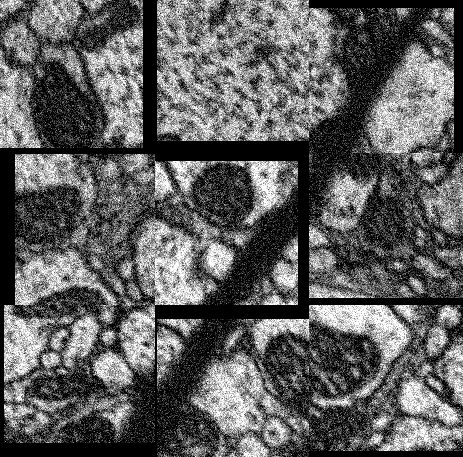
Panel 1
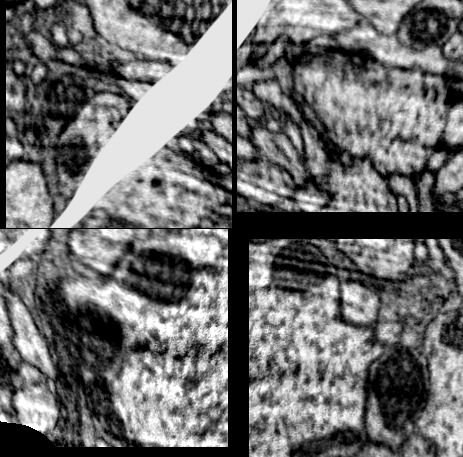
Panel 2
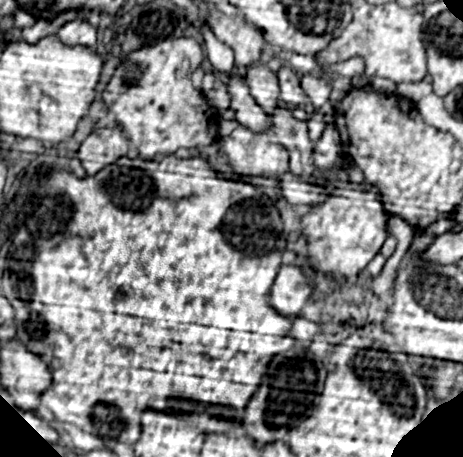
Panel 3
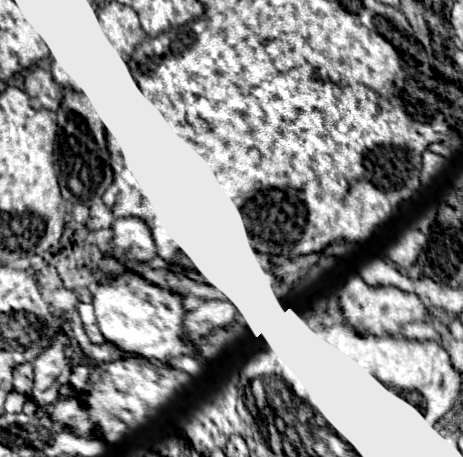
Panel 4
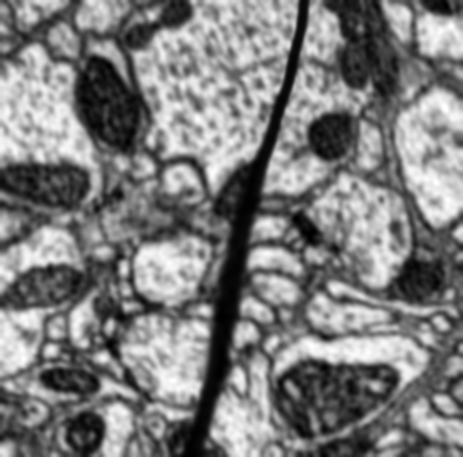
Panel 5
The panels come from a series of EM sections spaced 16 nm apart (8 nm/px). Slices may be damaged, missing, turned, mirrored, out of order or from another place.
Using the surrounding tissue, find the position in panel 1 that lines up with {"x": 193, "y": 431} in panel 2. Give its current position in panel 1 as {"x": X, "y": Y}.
{"x": 236, "y": 8}

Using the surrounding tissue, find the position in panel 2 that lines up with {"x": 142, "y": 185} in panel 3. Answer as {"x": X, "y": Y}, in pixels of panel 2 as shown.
{"x": 176, "y": 268}

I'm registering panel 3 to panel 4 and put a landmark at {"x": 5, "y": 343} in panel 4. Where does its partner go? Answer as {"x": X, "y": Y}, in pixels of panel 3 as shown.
{"x": 458, "y": 294}

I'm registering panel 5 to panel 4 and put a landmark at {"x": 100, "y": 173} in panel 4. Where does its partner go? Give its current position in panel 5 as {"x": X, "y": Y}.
{"x": 134, "y": 115}

